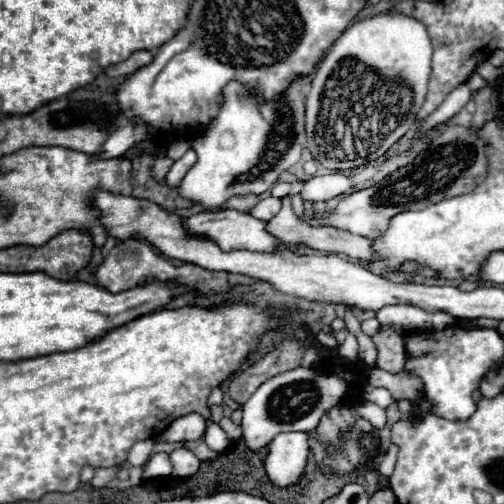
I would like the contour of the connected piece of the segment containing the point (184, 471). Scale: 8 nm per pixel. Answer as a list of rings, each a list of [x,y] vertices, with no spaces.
[[[179,447],[171,453],[171,463],[175,477],[191,477],[199,469],[199,459],[185,447]]]

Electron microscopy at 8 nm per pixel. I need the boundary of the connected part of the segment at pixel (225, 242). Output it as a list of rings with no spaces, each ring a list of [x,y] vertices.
[[[217,209],[217,211],[203,211],[197,215],[191,215],[185,223],[187,231],[191,235],[207,235],[209,239],[217,241],[217,245],[223,251],[231,251],[231,249],[249,249],[249,251],[273,251],[281,241],[275,239],[273,235],[269,235],[265,231],[265,223],[247,215],[247,213],[239,213],[233,209]]]

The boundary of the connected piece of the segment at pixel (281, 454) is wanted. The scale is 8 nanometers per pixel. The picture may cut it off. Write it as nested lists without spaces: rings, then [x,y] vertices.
[[[289,431],[289,433],[279,433],[269,443],[265,469],[271,483],[275,483],[277,487],[287,487],[301,477],[309,455],[307,441],[309,441],[307,433]]]

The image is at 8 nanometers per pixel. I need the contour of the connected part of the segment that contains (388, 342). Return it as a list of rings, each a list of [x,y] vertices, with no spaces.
[[[381,329],[375,337],[373,337],[377,349],[379,349],[379,357],[377,357],[377,367],[385,369],[385,371],[393,371],[399,373],[405,367],[405,345],[403,345],[403,337],[393,333],[391,329]]]

